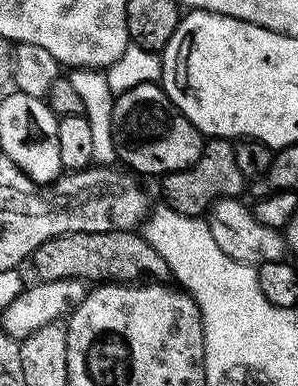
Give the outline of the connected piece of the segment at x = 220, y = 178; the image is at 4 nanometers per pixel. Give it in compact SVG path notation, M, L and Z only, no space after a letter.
M214 137L205 141L205 152L190 169L180 169L174 173L166 173L160 178L161 193L171 207L172 212L183 217L196 217L204 214L207 203L219 201L223 197L236 198L237 193L244 185L247 178L243 171L239 171L239 162L235 159L233 150L234 142L224 137Z

